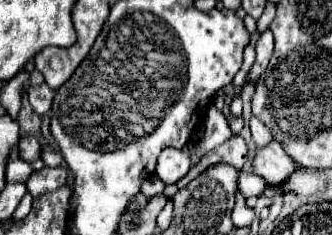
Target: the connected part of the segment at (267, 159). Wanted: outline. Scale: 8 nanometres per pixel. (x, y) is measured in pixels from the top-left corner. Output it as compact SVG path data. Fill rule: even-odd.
M271 141L265 147L257 147L253 159L253 173L263 177L267 185L281 185L297 169L295 159L291 159L279 141Z

